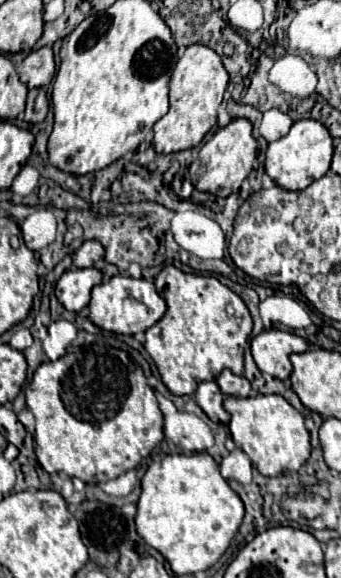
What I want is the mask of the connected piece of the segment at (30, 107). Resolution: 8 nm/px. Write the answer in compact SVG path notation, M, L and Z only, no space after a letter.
M35 88L29 90L27 94L27 108L25 108L25 122L35 124L35 122L43 122L49 110L49 100L43 88Z

